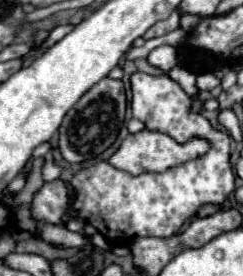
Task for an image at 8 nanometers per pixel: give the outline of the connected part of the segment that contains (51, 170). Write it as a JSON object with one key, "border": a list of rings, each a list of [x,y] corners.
{"border":[[[47,161],[45,167],[43,167],[43,179],[45,181],[55,181],[55,179],[61,177],[61,173],[63,173],[63,169],[57,161]]]}

